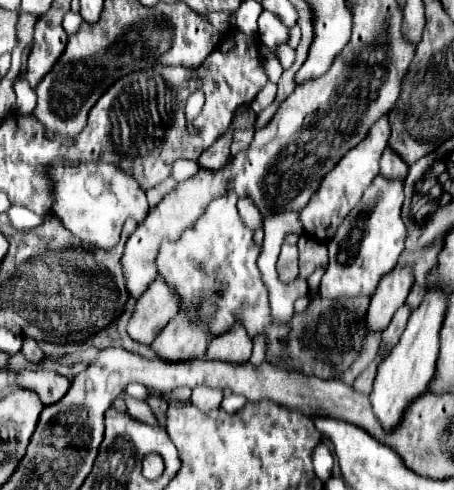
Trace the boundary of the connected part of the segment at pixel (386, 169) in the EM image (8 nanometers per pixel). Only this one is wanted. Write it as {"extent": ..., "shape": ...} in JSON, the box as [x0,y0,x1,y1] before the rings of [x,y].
{"extent":[380,149,408,181],"shape":[[[384,149],[380,159],[380,175],[384,175],[388,181],[402,181],[408,173],[408,165],[400,161],[400,155],[392,149]]]}

